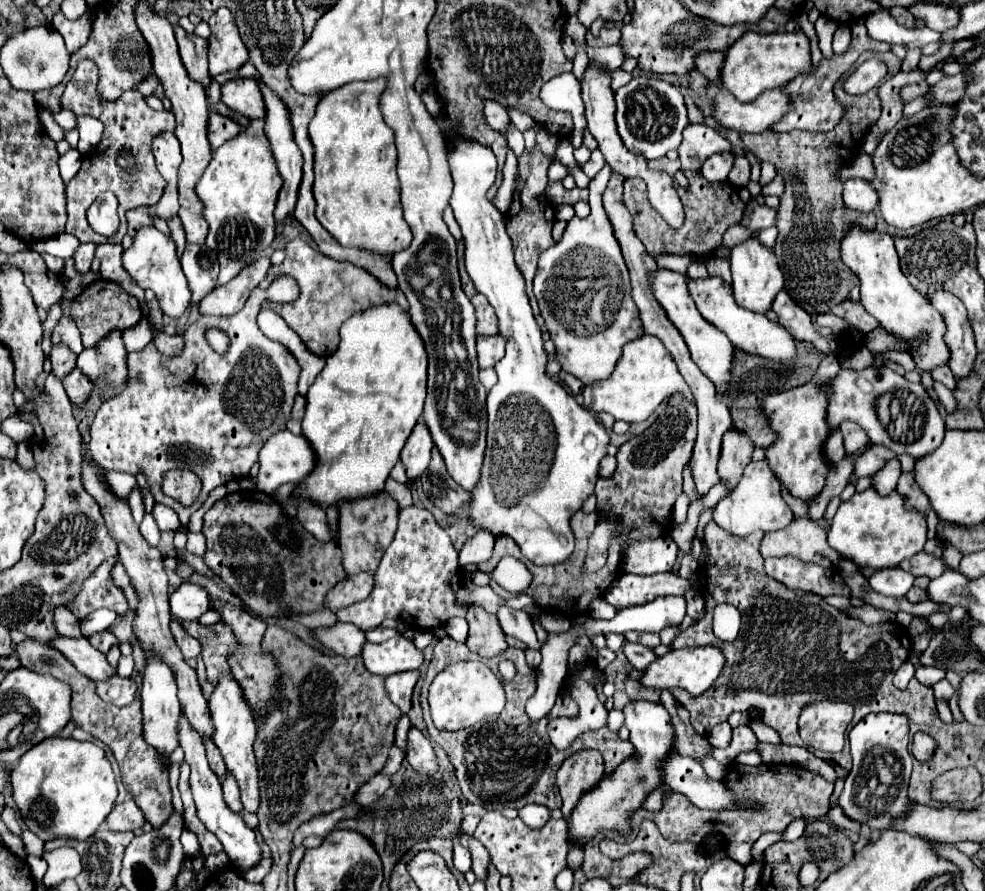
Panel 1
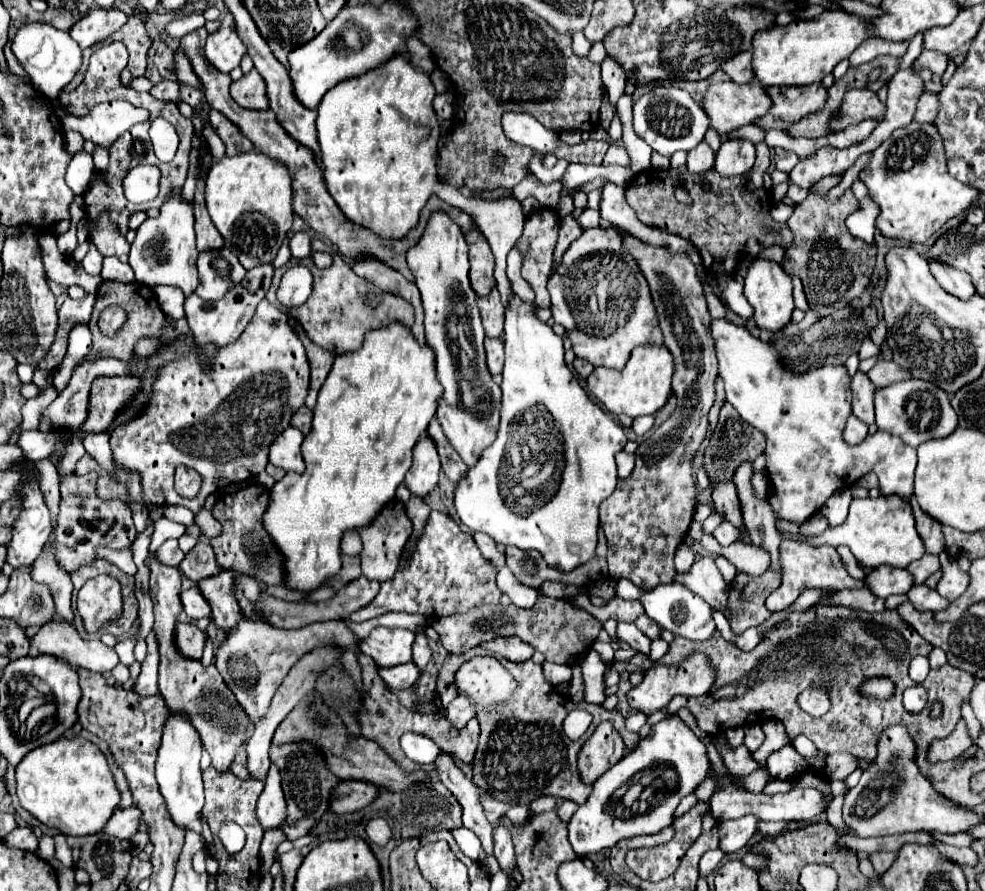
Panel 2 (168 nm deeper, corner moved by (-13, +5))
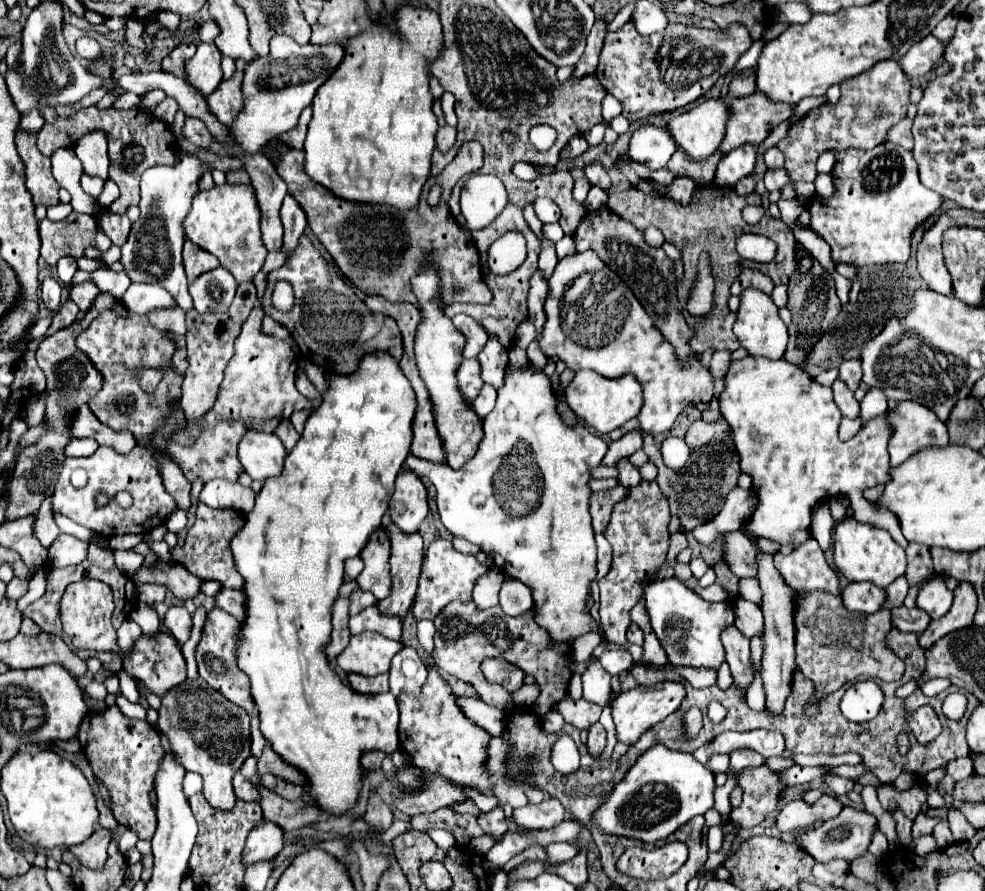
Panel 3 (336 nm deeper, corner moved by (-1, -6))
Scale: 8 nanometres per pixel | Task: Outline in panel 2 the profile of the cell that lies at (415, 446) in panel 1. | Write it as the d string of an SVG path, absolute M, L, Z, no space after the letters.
M423 436L413 448L413 466L405 476L407 490L417 498L425 498L437 486L439 470L441 466L435 444L429 436Z

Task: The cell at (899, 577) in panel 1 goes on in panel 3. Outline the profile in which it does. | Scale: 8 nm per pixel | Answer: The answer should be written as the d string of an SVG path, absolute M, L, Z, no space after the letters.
M871 581L849 583L841 593L843 605L851 613L875 613L885 605L885 597L885 589L873 585Z

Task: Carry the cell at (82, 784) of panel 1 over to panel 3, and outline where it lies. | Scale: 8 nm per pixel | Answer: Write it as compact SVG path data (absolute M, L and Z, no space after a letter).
M47 749L35 755L17 753L1 773L1 791L7 799L7 809L17 835L33 845L73 847L93 835L99 821L95 795L87 777L65 757Z

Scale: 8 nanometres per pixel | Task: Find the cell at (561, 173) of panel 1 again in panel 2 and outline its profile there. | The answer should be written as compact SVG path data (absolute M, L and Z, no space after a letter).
M533 158L533 160L531 160L531 174L533 174L539 182L549 184L549 182L559 180L559 178L563 176L563 172L565 172L567 166L569 166L569 162L559 159L556 166L553 166L553 168L545 168L539 158Z

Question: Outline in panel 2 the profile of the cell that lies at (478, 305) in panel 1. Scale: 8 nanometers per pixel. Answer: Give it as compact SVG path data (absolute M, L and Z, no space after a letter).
M493 288L491 294L477 298L477 306L479 306L479 312L481 312L485 336L487 338L499 338L501 330L503 330L503 322L505 322L505 318L503 318L505 310L503 310L497 288Z

